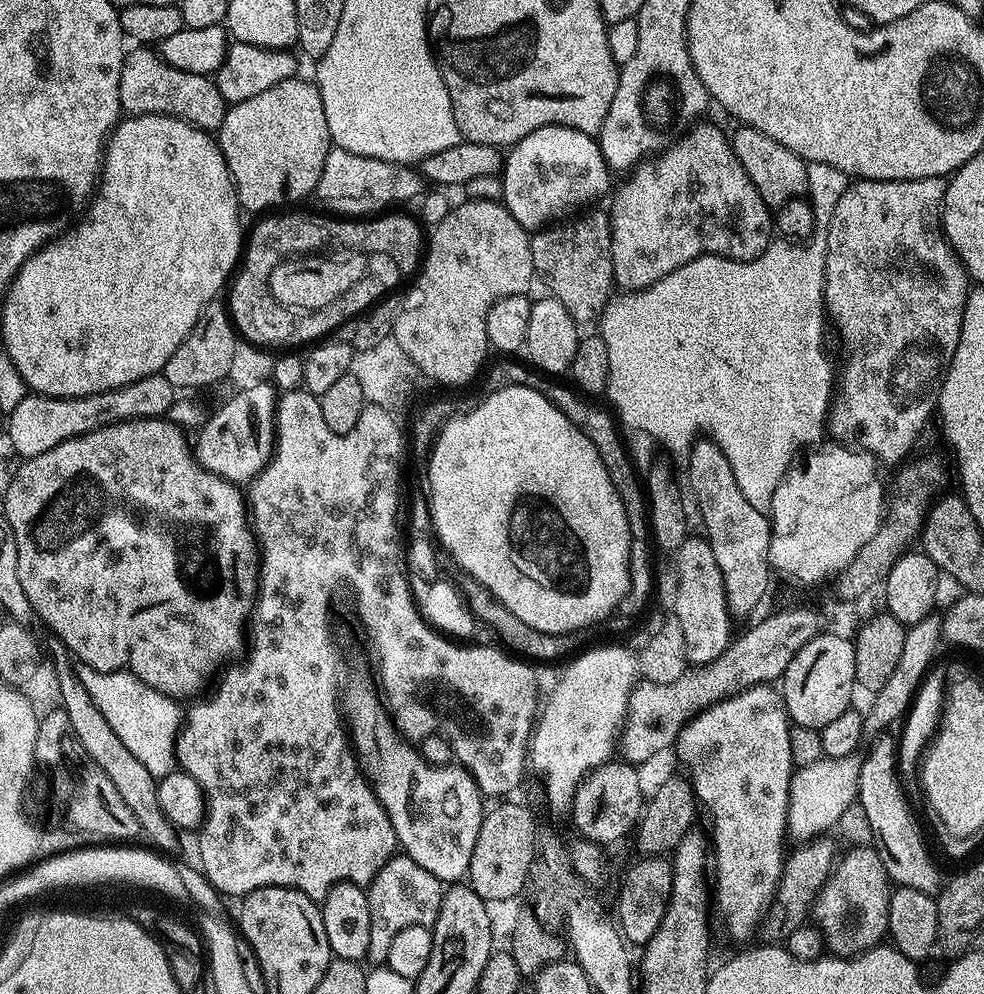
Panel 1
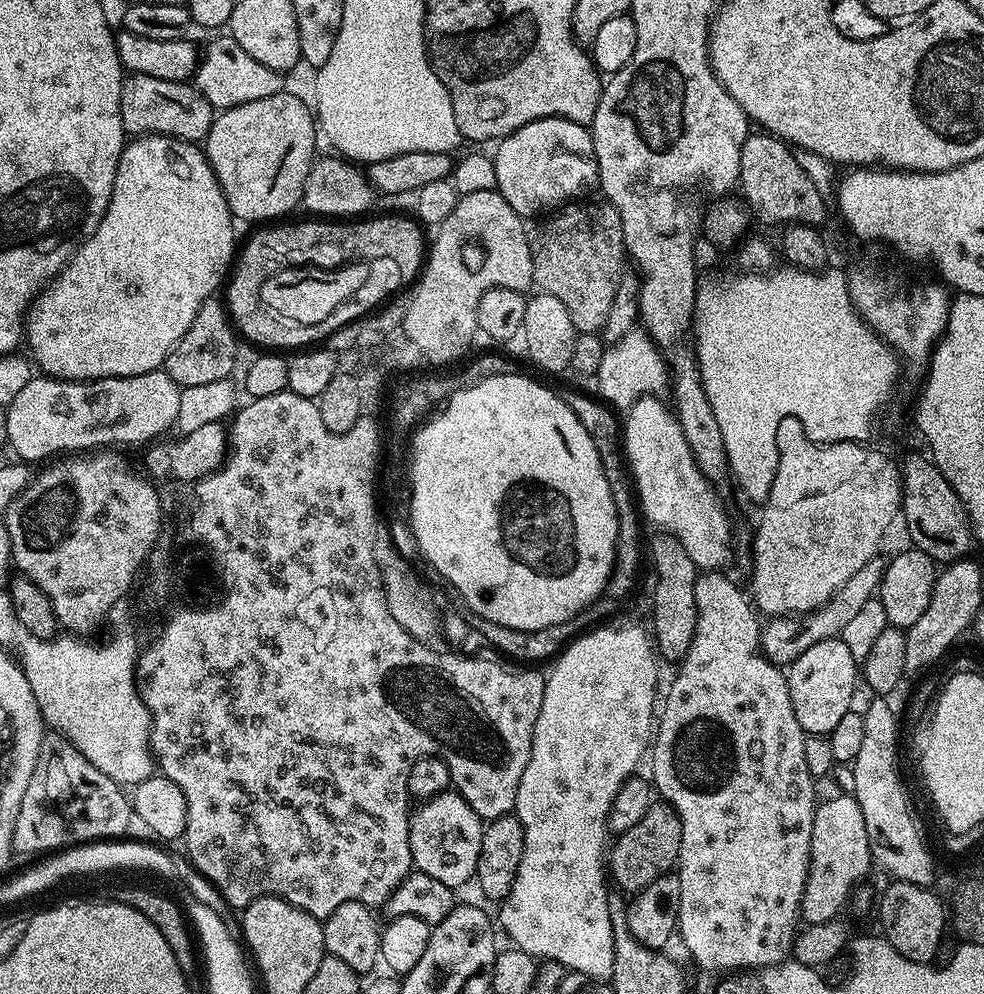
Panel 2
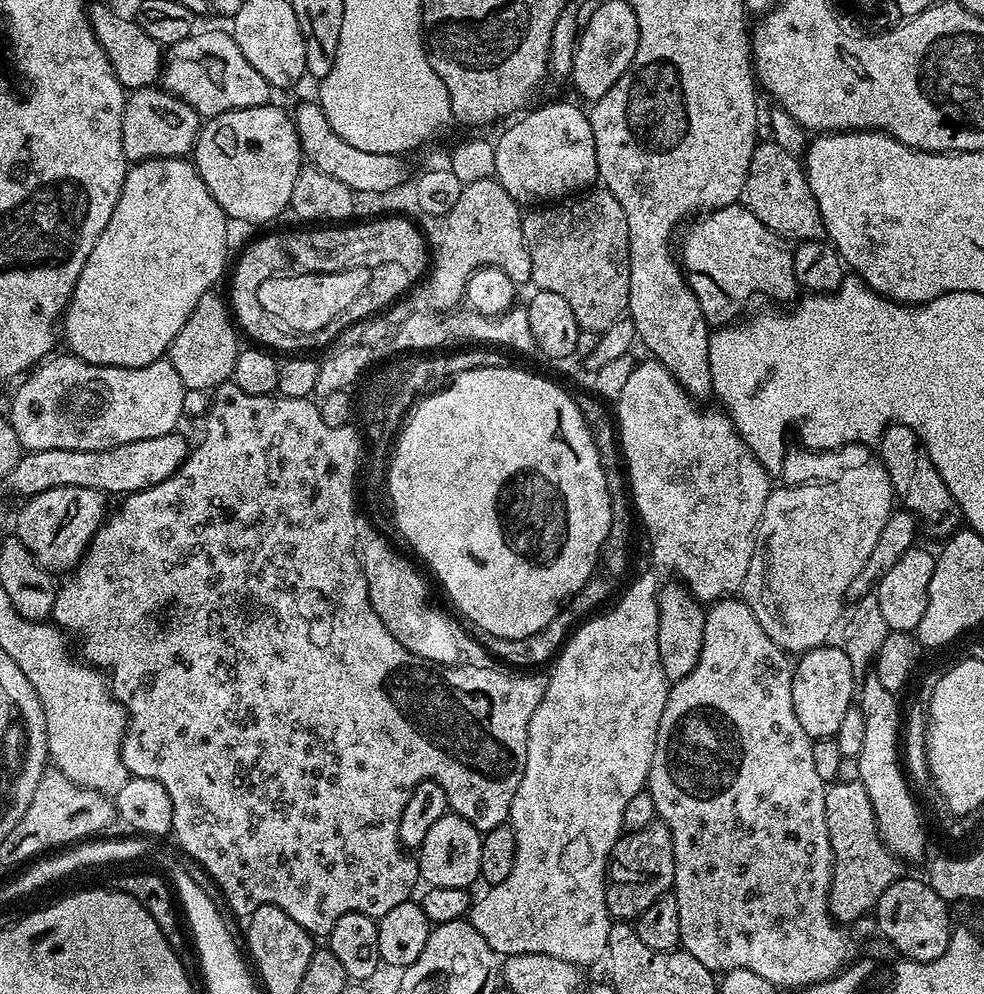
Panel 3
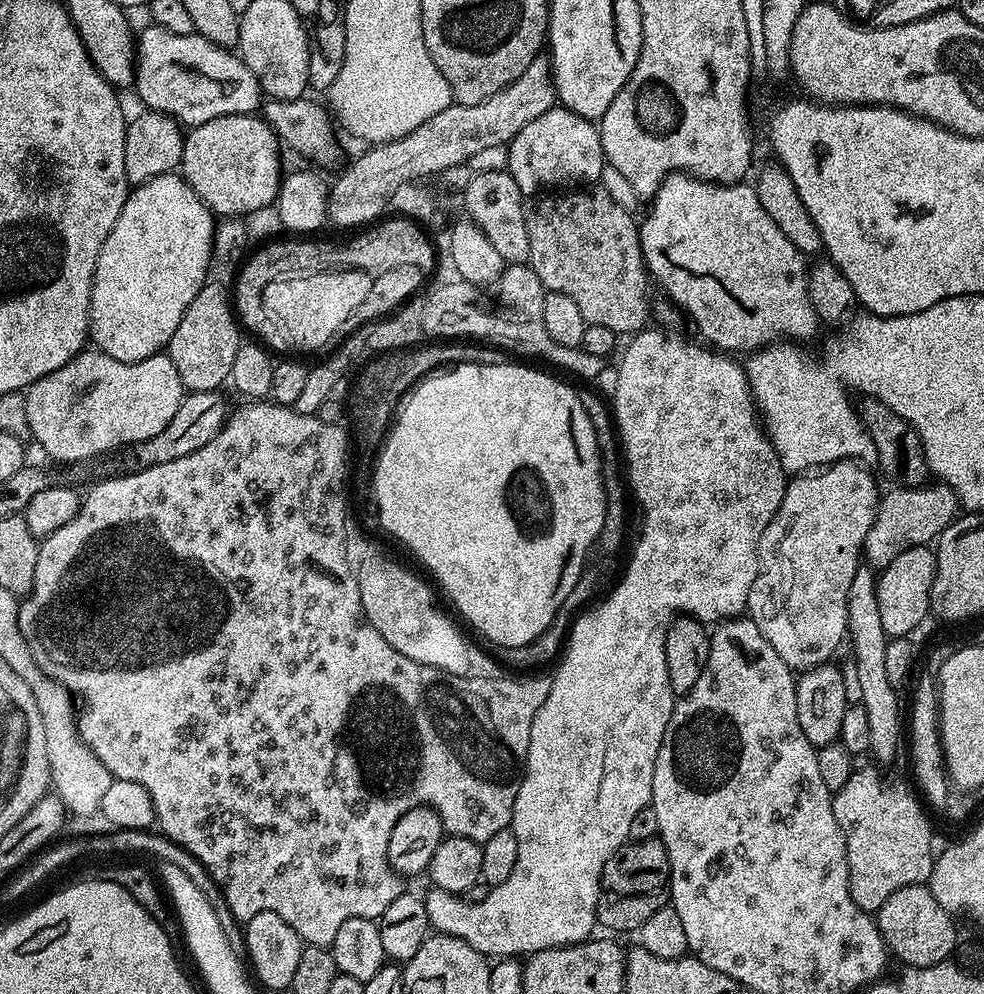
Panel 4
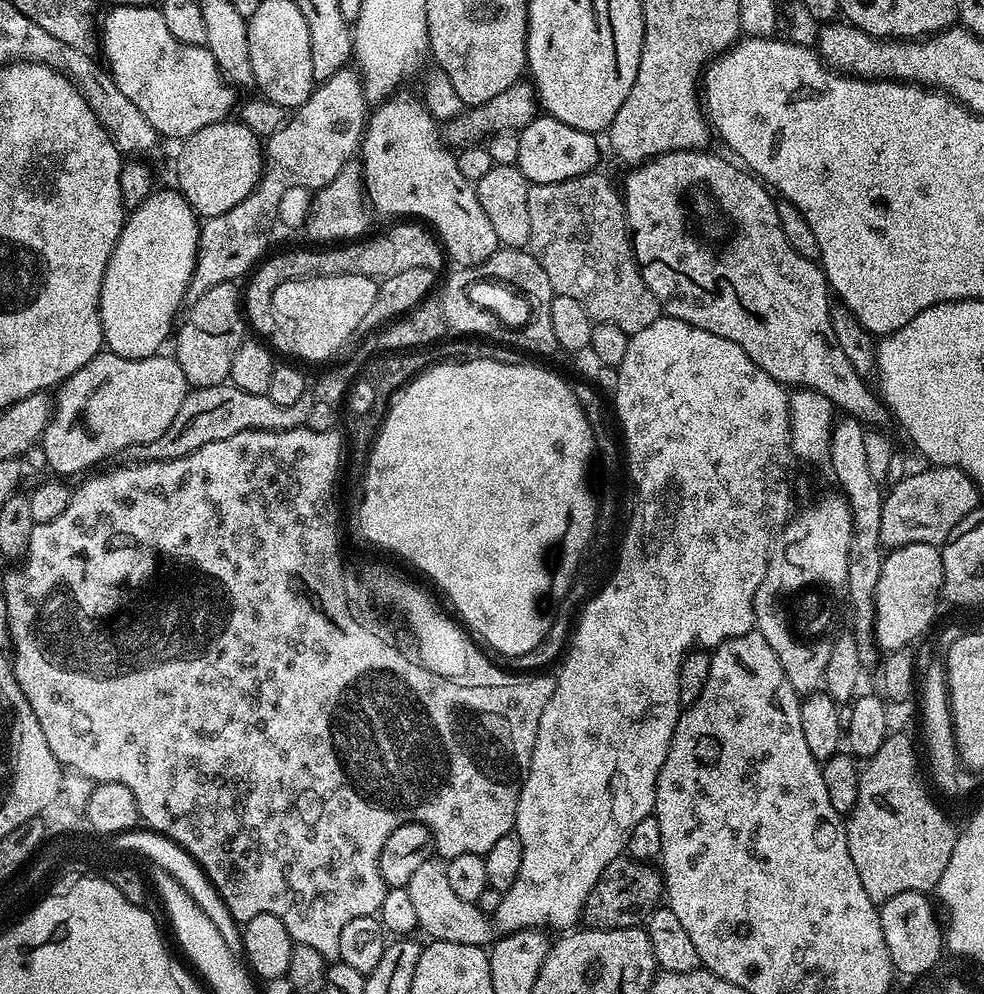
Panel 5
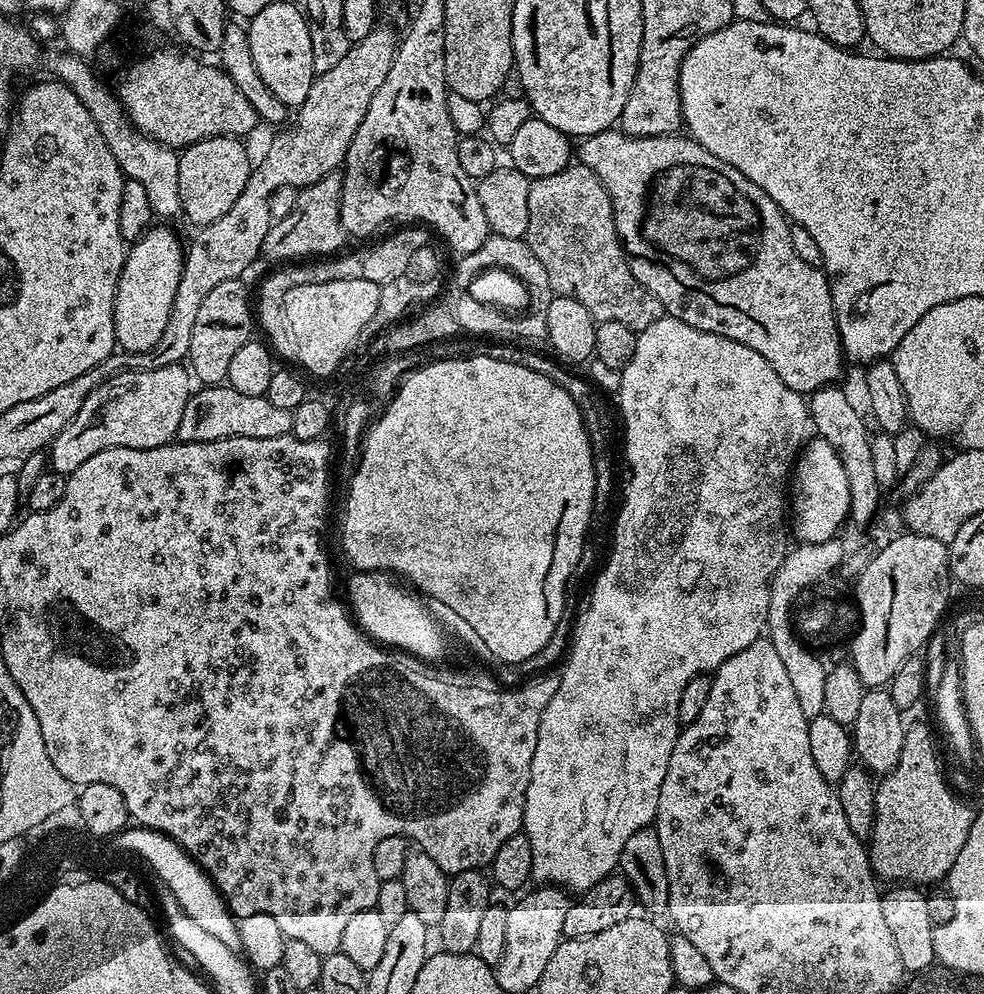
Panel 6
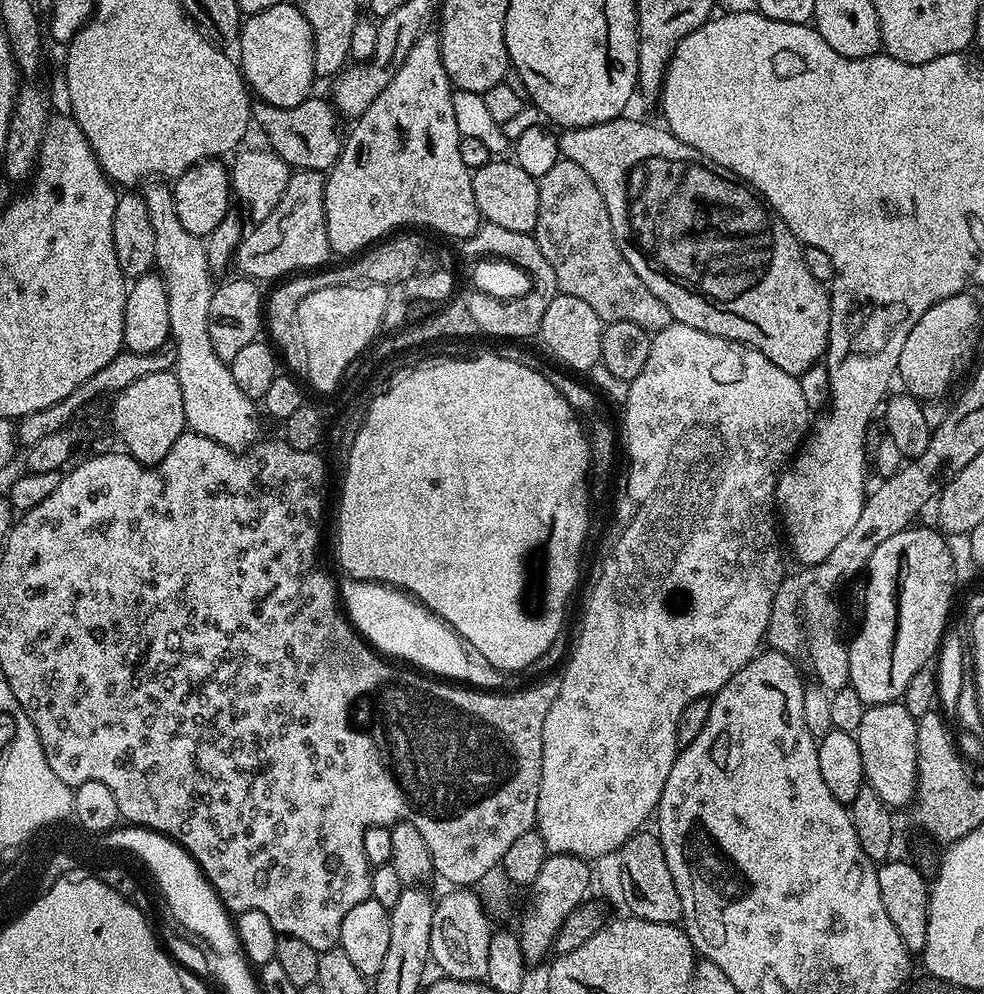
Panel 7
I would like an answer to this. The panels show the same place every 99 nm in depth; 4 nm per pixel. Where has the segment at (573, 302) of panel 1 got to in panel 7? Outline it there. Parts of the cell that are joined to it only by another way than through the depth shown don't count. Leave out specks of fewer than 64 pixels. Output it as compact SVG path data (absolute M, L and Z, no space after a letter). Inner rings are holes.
M561 158L554 166L550 166L550 170L546 170L546 174L538 177L538 183L538 222L534 235L538 250L542 250L542 254L546 254L546 262L554 266L555 287L565 296L586 302L586 306L590 306L590 310L594 310L594 314L598 314L604 324L634 322L634 326L642 326L649 334L655 334L673 323L670 310L662 306L662 298L655 296L646 282L642 282L642 278L634 274L634 266L630 266L622 250L618 250L618 242L610 226L610 210L606 210L602 190L594 186L594 178L590 178L590 174L582 170L582 166Z

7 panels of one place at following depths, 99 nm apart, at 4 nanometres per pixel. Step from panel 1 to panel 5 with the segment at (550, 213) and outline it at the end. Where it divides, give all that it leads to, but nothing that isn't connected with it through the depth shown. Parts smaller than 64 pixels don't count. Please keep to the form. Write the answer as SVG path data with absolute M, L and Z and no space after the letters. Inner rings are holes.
M547 114L537 115L525 128L519 129L517 140L515 165L529 184L566 182L566 178L578 178L599 165L596 163L600 160L600 148L593 133L574 130L574 126L566 126L566 122L558 122Z

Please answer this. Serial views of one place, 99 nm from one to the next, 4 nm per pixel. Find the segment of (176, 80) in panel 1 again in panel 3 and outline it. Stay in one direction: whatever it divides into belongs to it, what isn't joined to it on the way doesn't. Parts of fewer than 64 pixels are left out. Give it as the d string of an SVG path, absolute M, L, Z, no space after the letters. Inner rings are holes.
M163 87L137 88L124 101L124 117L122 118L122 146L124 157L129 162L152 160L156 156L162 158L184 158L195 149L196 139L200 136L202 118L186 102L182 102L171 92L165 92Z

